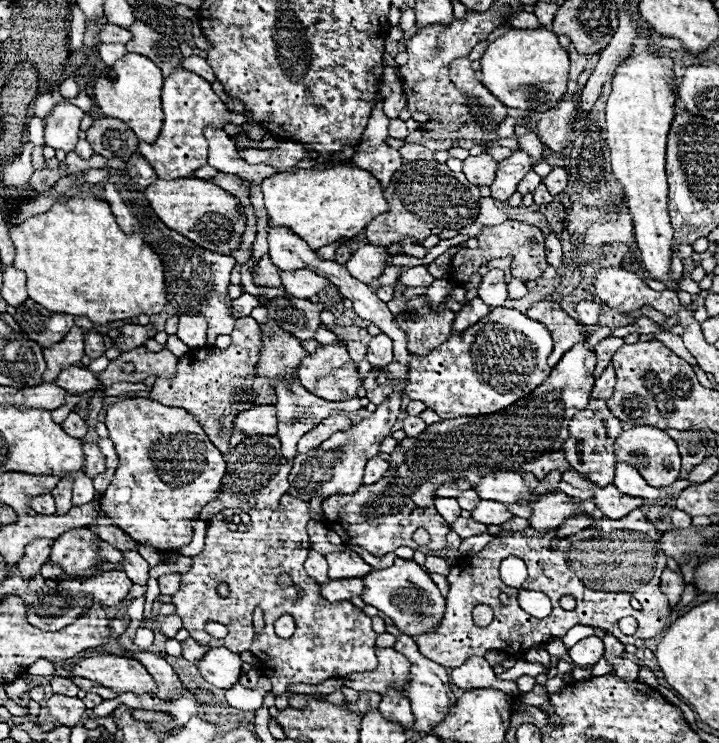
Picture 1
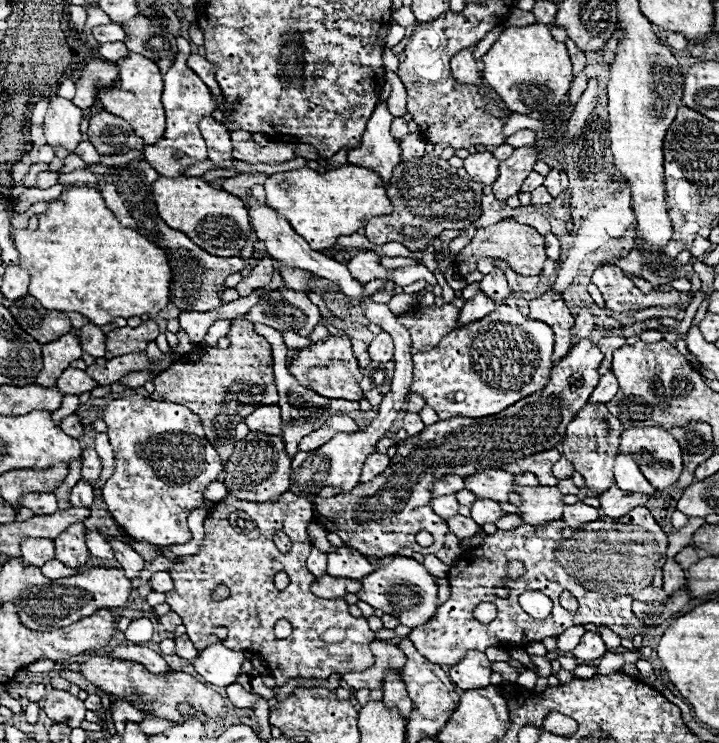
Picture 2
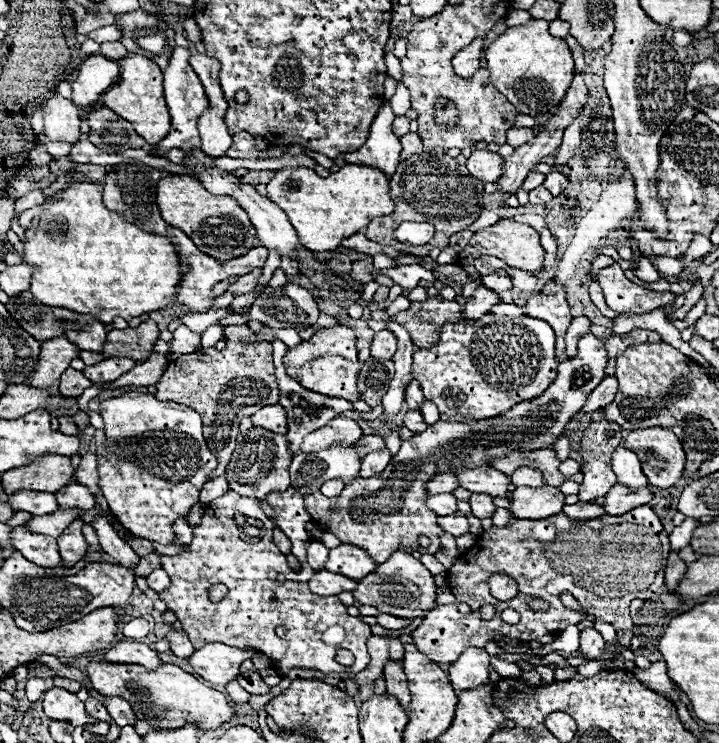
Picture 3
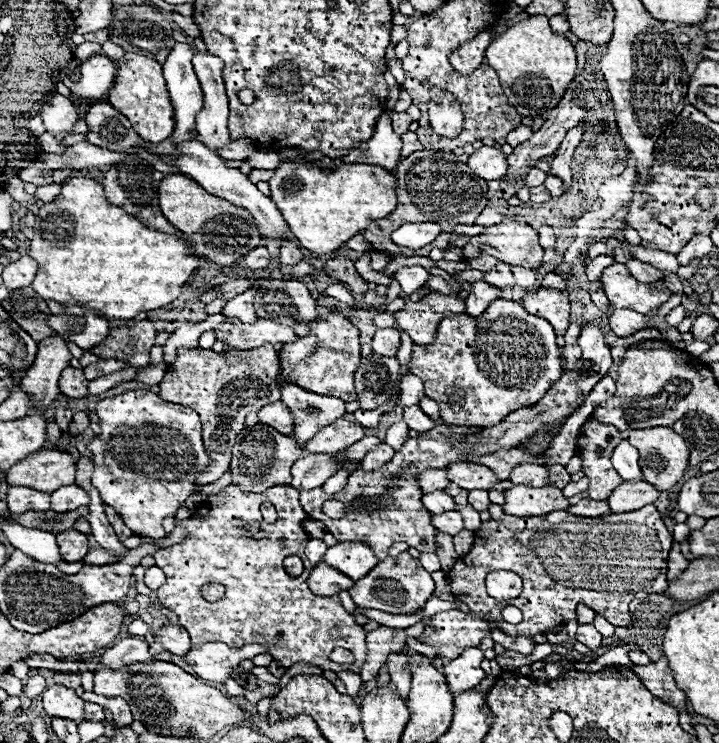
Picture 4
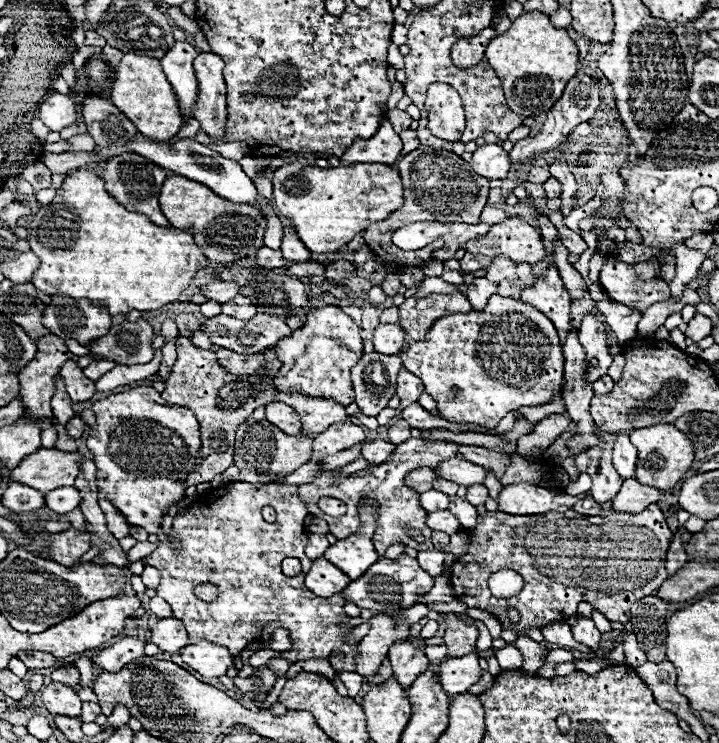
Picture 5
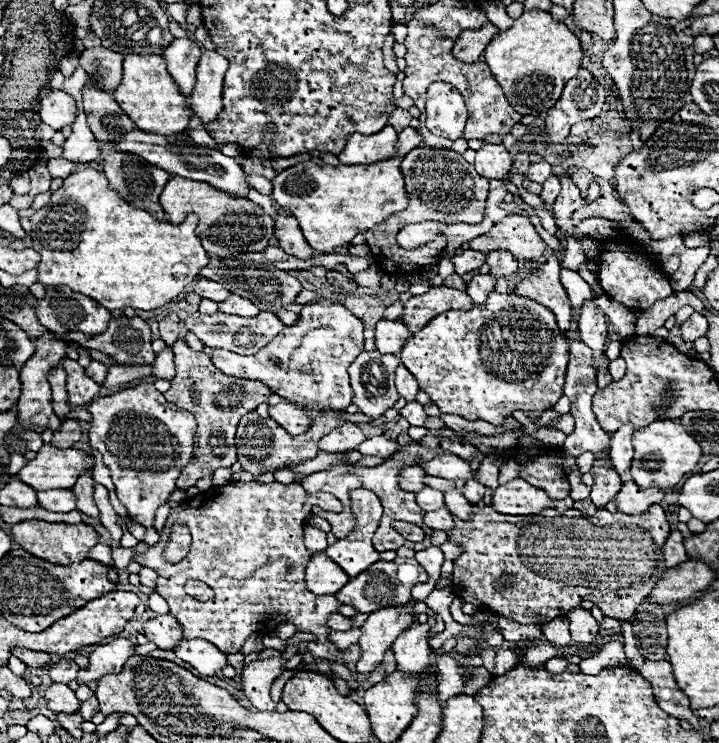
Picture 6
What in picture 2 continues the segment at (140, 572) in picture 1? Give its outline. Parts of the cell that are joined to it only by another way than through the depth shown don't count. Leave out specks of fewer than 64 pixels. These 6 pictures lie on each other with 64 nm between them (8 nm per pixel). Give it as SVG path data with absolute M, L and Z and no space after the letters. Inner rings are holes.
M108 540L110 542L110 546L114 548L114 552L116 552L116 560L122 564L122 568L124 568L124 572L126 572L126 576L130 578L130 580L136 580L138 576L140 576L140 572L144 570L144 558L138 554L138 552L134 552L132 548L128 548L128 544L124 544L124 542L118 542L118 540Z

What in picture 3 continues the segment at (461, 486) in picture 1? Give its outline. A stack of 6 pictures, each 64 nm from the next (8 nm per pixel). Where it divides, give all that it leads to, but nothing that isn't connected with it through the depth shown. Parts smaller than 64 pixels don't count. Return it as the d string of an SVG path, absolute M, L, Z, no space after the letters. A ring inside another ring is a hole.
M442 472L436 474L430 482L428 482L428 494L436 494L436 492L454 492L458 488L458 478L452 472Z

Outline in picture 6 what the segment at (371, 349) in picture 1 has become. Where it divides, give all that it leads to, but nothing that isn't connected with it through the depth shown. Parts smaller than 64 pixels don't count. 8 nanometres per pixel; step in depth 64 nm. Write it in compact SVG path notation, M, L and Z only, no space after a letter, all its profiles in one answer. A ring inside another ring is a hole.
M380 320L376 324L376 350L380 354L398 354L400 348L410 338L410 332L404 322L400 320Z

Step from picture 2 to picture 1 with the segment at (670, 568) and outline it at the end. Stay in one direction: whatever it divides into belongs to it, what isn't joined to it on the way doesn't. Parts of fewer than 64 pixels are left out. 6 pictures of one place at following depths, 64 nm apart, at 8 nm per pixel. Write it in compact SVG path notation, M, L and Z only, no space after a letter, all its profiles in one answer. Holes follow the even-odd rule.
M668 568L662 572L662 576L660 576L660 588L666 594L670 608L674 608L680 602L684 586L686 586L686 582L684 582L682 574L676 574L676 572L668 570Z

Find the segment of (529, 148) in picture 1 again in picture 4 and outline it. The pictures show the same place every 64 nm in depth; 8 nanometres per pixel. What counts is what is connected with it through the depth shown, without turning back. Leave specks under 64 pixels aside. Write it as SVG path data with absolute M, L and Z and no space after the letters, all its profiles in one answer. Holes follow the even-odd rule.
M518 126L518 128L514 128L514 130L508 134L508 144L510 144L512 148L516 148L518 144L530 140L532 134L534 134L534 132L532 132L530 126Z

